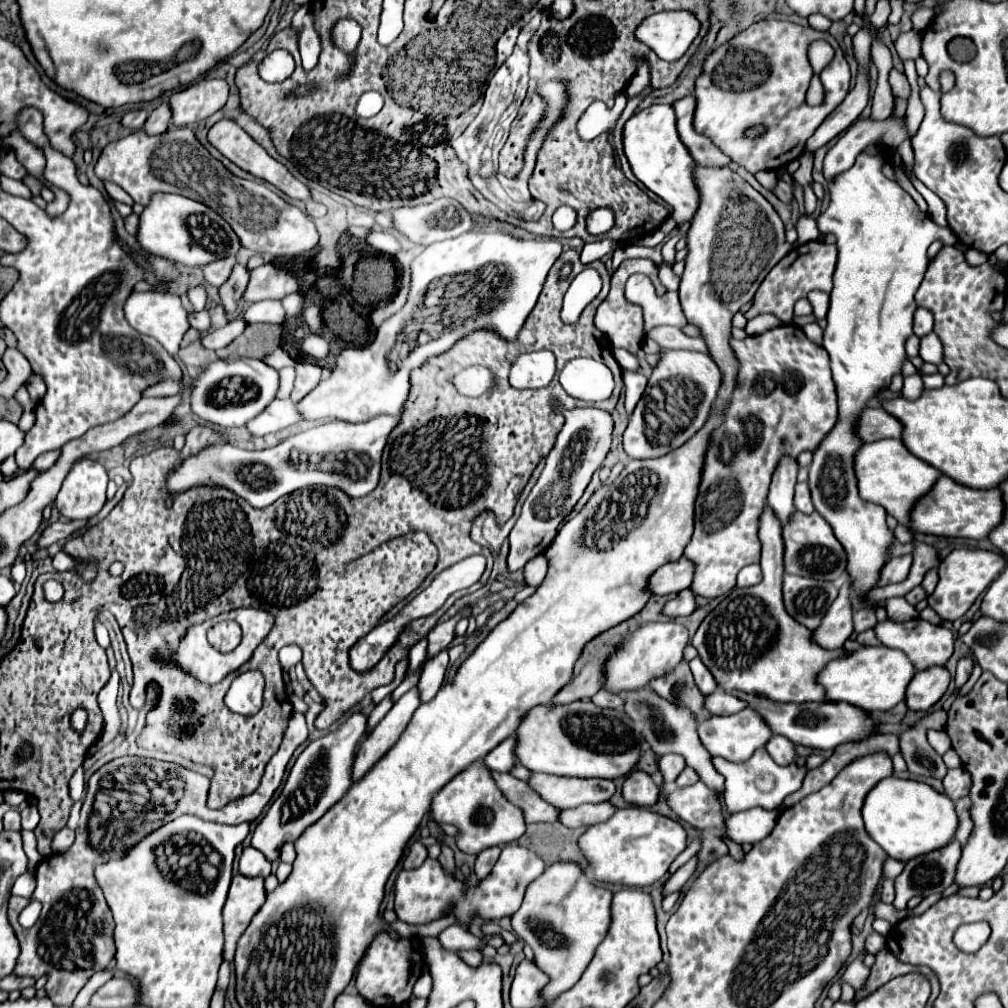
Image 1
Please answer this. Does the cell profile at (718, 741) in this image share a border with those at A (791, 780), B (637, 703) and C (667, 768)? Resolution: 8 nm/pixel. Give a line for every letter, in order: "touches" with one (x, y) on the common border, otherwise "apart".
A: touches (737, 761)
B: touches (701, 741)
C: apart

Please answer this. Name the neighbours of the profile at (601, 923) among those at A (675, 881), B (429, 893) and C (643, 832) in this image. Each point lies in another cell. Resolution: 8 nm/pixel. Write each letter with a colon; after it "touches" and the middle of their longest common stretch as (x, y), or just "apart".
A: apart
B: touches (525, 892)
C: touches (600, 884)

